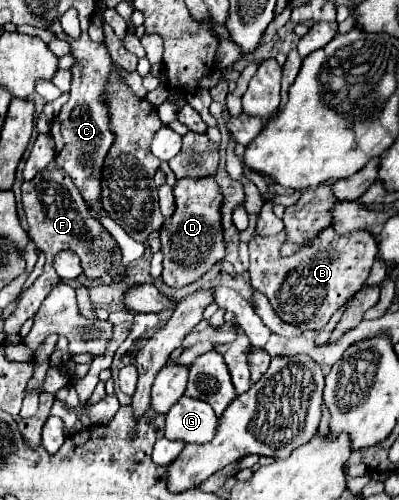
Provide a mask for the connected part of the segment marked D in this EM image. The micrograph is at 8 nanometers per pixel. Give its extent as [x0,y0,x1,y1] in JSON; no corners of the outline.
[160,176,226,288]

